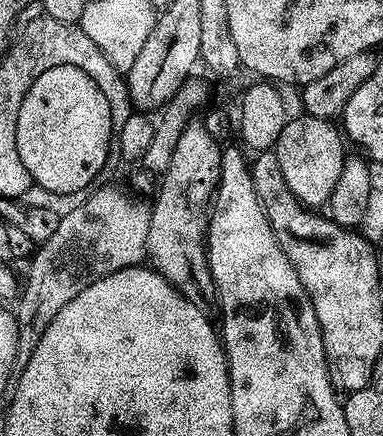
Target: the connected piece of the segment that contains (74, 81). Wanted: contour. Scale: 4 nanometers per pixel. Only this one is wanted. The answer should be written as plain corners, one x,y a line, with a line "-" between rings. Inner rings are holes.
68,65
53,67
29,87
17,115
17,151
38,188
51,193
81,192
98,178
112,149
109,103
85,71

